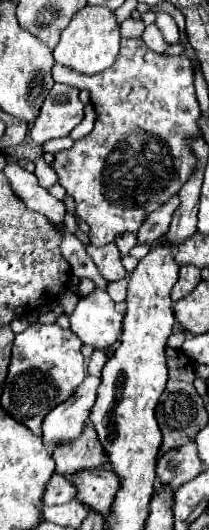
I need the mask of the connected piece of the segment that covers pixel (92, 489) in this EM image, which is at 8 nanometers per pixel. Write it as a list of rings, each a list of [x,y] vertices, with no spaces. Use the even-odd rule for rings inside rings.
[[[82,470],[72,476],[72,482],[78,490],[78,500],[88,504],[100,514],[108,514],[112,510],[112,498],[116,498],[116,490],[120,490],[120,478],[112,470]]]

